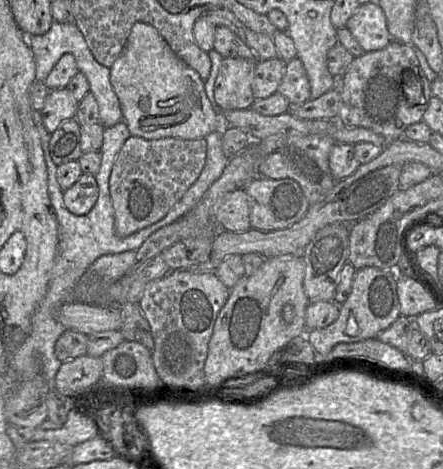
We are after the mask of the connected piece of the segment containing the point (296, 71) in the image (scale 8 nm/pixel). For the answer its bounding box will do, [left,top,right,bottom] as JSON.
[277,57,310,107]

